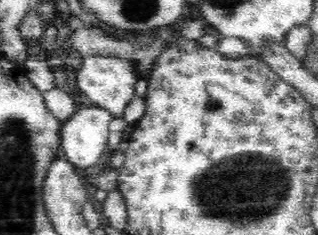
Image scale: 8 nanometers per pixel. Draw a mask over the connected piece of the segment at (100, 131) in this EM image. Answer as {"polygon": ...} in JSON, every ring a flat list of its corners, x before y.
{"polygon":[[84,103,61,125,60,154,74,166,90,169,100,163,109,140,110,111]]}

